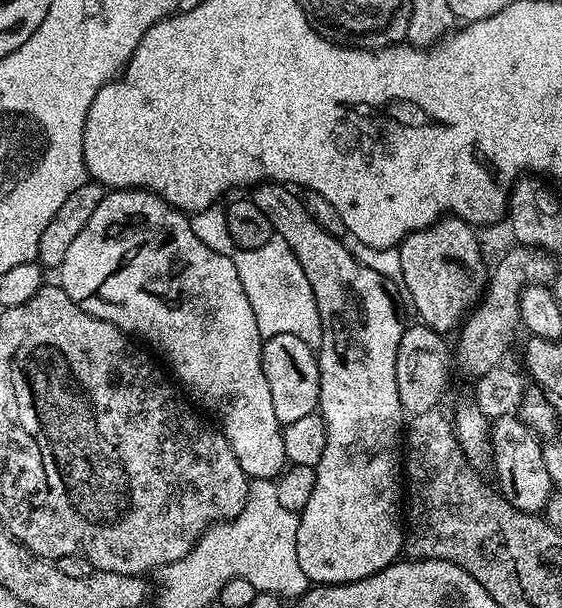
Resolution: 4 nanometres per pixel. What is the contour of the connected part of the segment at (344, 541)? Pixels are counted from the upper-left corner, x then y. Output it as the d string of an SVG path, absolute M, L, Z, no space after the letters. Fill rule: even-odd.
M263 182L249 193L248 199L272 222L277 239L289 246L296 262L300 262L300 270L304 270L304 278L308 278L308 286L312 286L312 294L316 298L316 310L320 314L322 323L322 346L317 349L318 365L320 366L320 398L318 399L317 411L322 417L328 442L324 446L324 454L320 458L316 469L316 490L312 490L312 498L308 498L308 506L300 513L298 529L296 530L296 558L300 558L300 570L309 578L311 585L319 584L347 584L360 578L368 578L388 565L395 563L404 552L404 488L398 479L403 479L404 472L400 467L400 437L404 432L404 413L400 402L400 390L396 386L396 350L400 346L400 338L404 331L402 316L394 305L394 296L390 293L390 284L374 268L361 264L348 249L342 245L343 241L337 236L328 234L308 214L305 199L293 187L273 182Z

